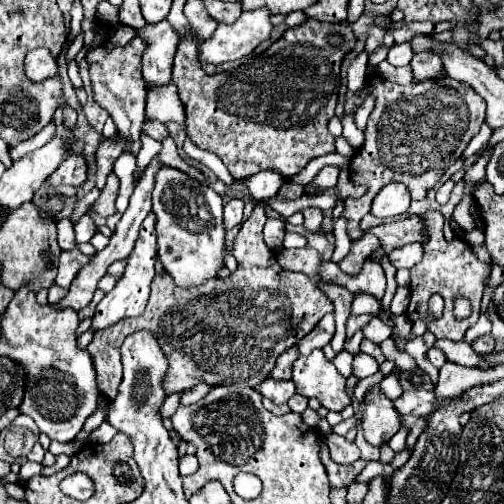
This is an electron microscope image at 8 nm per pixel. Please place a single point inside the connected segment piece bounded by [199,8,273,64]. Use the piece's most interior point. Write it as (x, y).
(236, 41)

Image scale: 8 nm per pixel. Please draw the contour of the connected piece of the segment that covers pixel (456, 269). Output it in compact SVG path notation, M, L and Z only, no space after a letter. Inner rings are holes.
M429 210L423 218L423 230L427 236L427 242L423 242L423 260L413 266L413 280L411 280L411 304L407 308L409 318L429 318L429 308L427 308L427 300L431 294L441 294L445 298L445 314L441 318L429 318L429 330L437 336L437 338L449 338L449 340L461 340L463 334L467 332L469 326L473 326L479 320L479 304L481 304L481 296L483 296L483 288L485 288L485 280L491 274L491 266L481 262L473 248L461 240L459 236L455 236L451 242L445 240L443 236L443 214L439 210ZM457 296L463 296L471 302L471 316L467 316L465 320L457 320L453 316L453 302Z

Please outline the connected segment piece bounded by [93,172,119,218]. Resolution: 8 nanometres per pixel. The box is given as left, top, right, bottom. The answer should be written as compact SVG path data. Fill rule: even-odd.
M111 172L109 178L107 178L105 188L101 190L101 196L93 202L93 210L95 210L101 218L109 218L109 216L113 216L113 214L117 212L117 210L115 210L117 192L119 192L119 180L117 180L117 176Z

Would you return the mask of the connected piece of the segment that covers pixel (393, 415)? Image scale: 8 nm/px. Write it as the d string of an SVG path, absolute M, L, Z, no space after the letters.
M373 386L367 392L365 400L367 400L367 408L365 408L363 422L361 422L363 432L365 432L365 440L371 446L381 448L401 428L399 414L397 414L397 410L393 410L393 402L387 400L379 392L379 386Z

